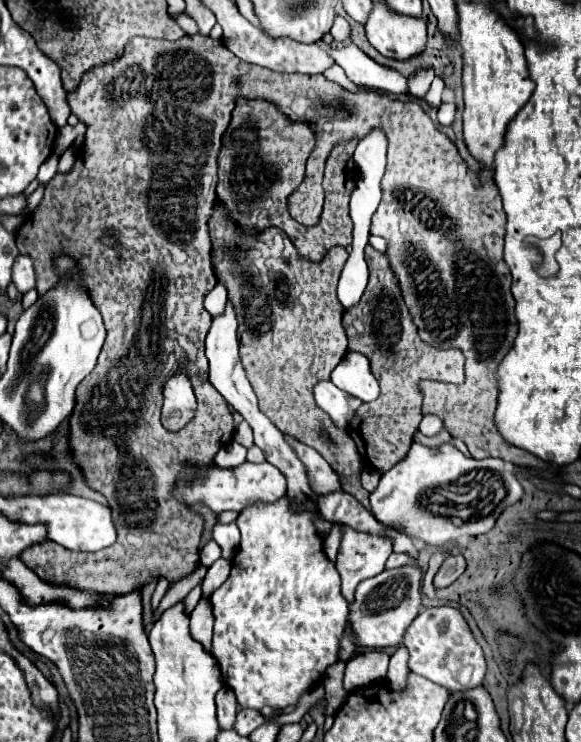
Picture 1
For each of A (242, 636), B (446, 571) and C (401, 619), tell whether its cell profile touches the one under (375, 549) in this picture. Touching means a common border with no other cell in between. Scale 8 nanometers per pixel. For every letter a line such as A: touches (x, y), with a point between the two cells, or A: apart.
A: touches (340, 584)
B: apart
C: touches (361, 581)

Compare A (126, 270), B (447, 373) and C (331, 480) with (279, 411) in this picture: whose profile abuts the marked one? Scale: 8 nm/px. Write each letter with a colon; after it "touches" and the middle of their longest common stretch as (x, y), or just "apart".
A: touches (211, 243)
B: touches (357, 447)
C: touches (316, 451)

